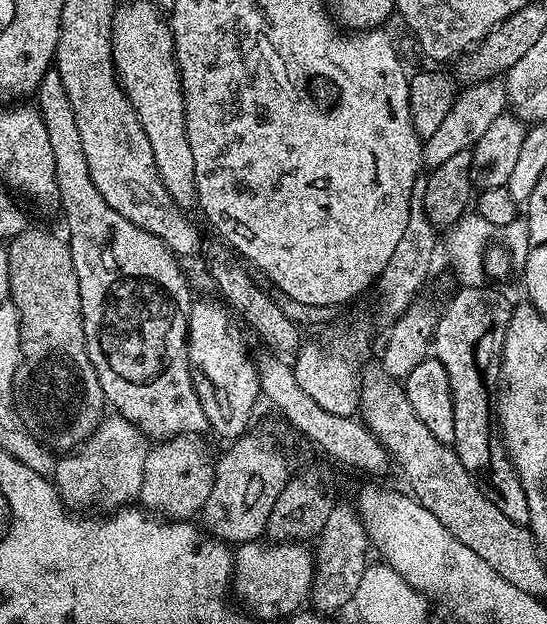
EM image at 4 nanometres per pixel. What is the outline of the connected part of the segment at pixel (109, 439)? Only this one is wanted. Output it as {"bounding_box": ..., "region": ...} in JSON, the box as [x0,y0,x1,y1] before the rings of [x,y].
{"bounding_box":[51,415,150,511],"region":[[[109,415],[76,448],[66,452],[62,461],[60,458],[56,462],[51,480],[70,510],[116,511],[140,498],[143,463],[150,448],[139,426],[131,424],[126,417]]]}

